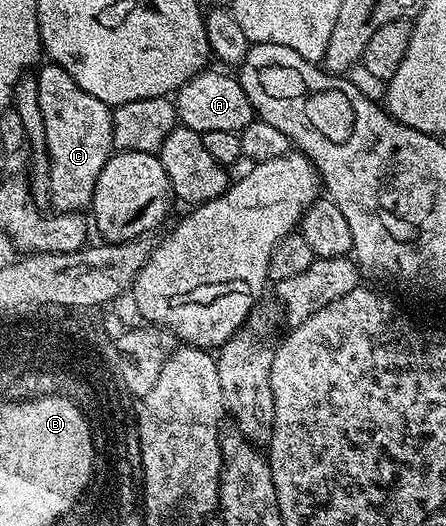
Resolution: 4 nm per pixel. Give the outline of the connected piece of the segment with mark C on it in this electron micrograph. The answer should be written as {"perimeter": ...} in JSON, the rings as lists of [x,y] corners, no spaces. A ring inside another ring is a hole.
{"perimeter":[[[42,65],[34,90],[40,96],[41,117],[45,121],[48,200],[56,213],[84,213],[91,206],[98,175],[102,175],[102,167],[114,152],[112,109],[102,99],[82,91],[61,65]]]}

